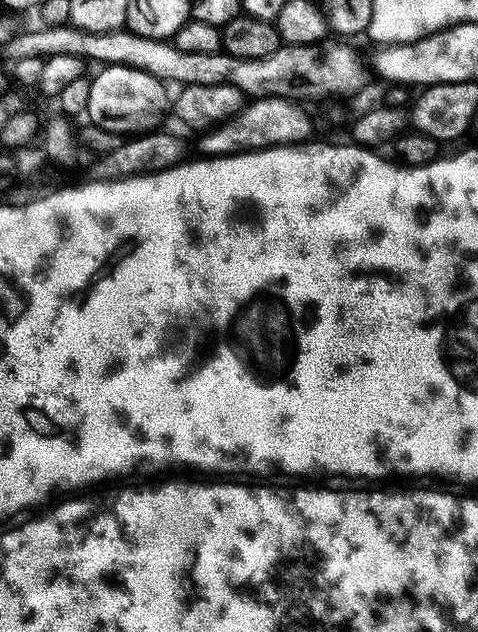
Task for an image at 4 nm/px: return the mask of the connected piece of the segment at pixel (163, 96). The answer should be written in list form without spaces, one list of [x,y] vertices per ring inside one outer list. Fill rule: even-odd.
[[[109,64],[99,69],[97,76],[91,77],[90,106],[86,116],[91,127],[119,132],[121,134],[136,134],[147,129],[160,116],[164,107],[169,107],[170,92],[165,81],[154,78],[137,68]]]

